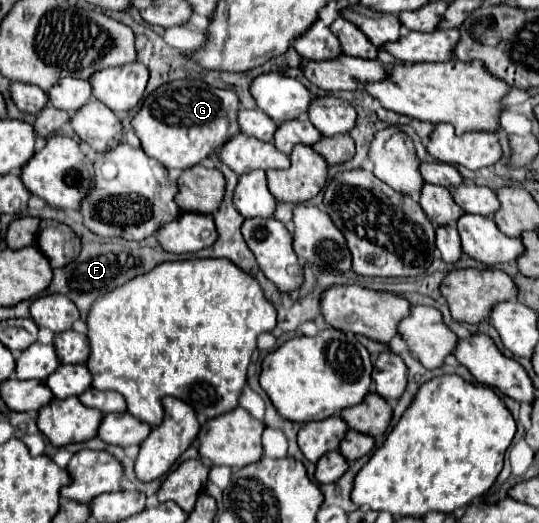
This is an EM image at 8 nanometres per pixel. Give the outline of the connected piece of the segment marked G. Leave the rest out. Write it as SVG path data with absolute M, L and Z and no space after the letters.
M174 80L144 100L142 110L132 118L132 126L150 158L168 170L184 172L220 150L224 142L240 132L238 104L238 94L232 90L214 88L202 80Z

